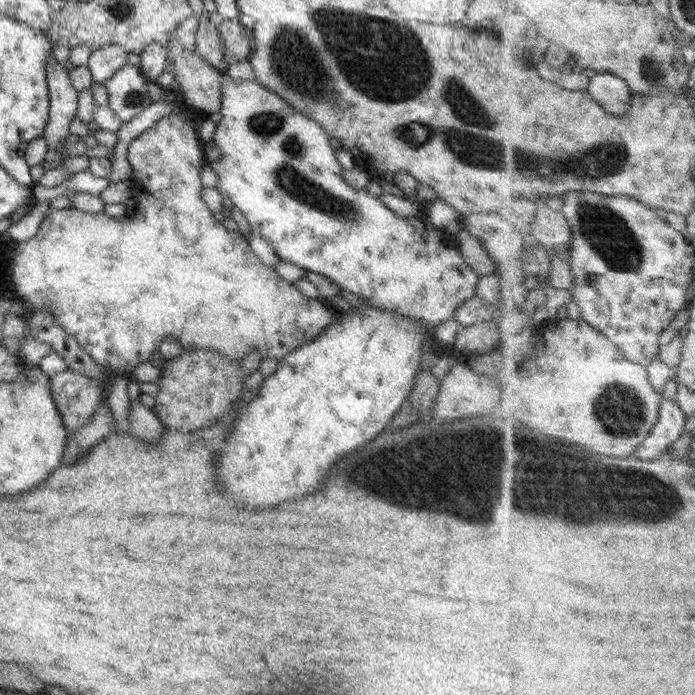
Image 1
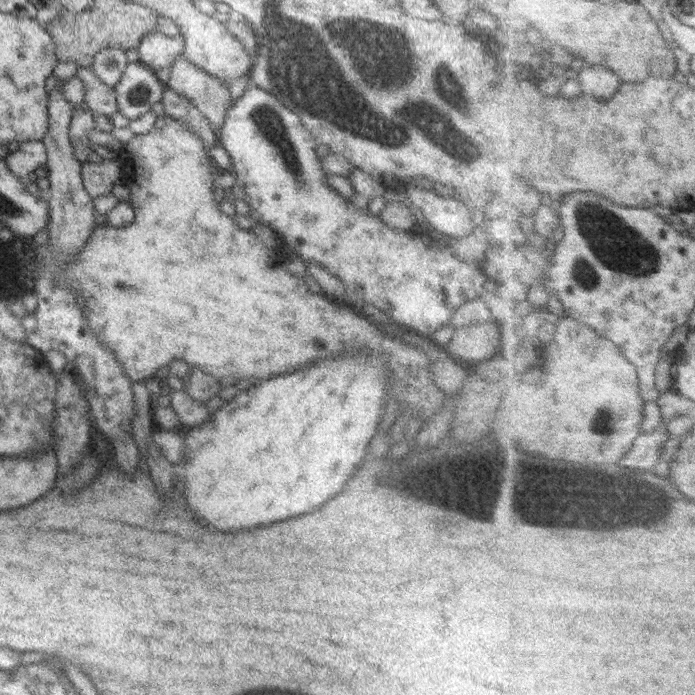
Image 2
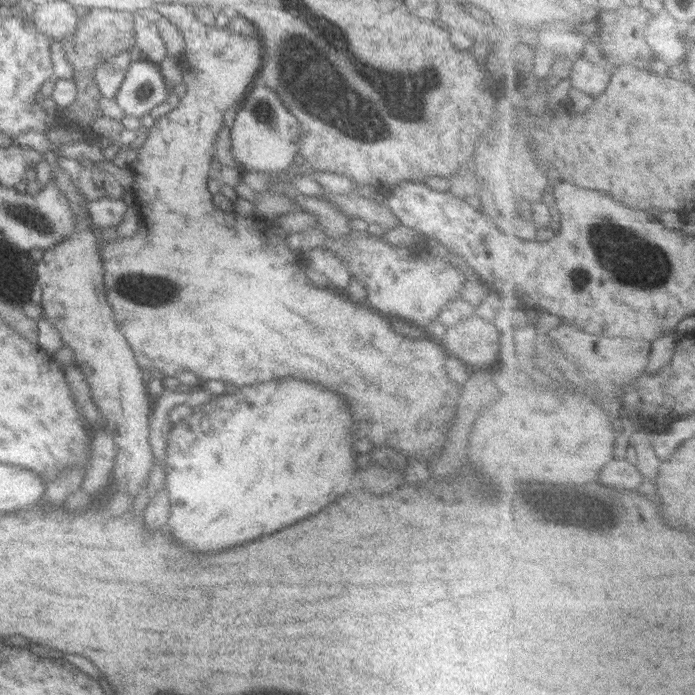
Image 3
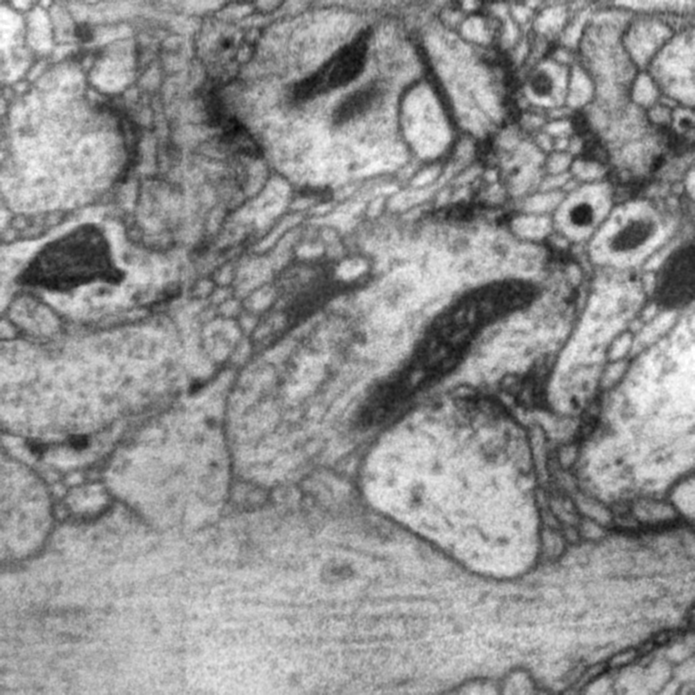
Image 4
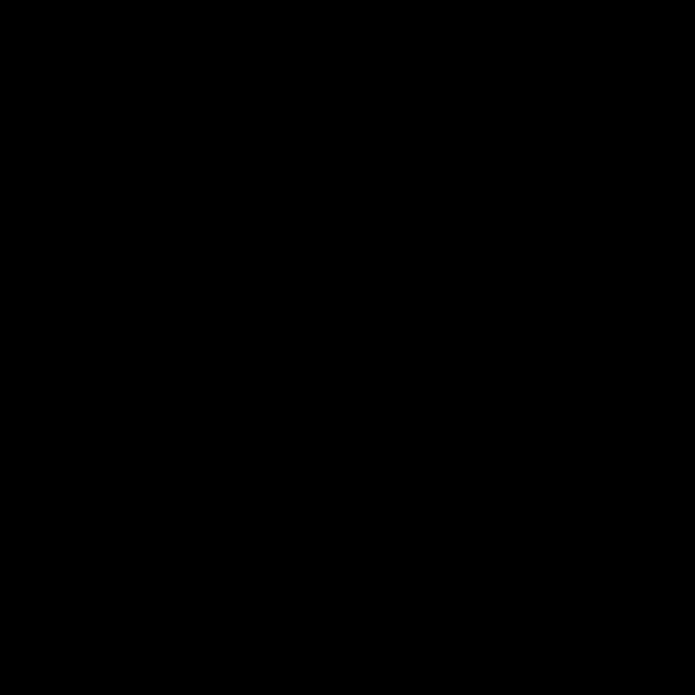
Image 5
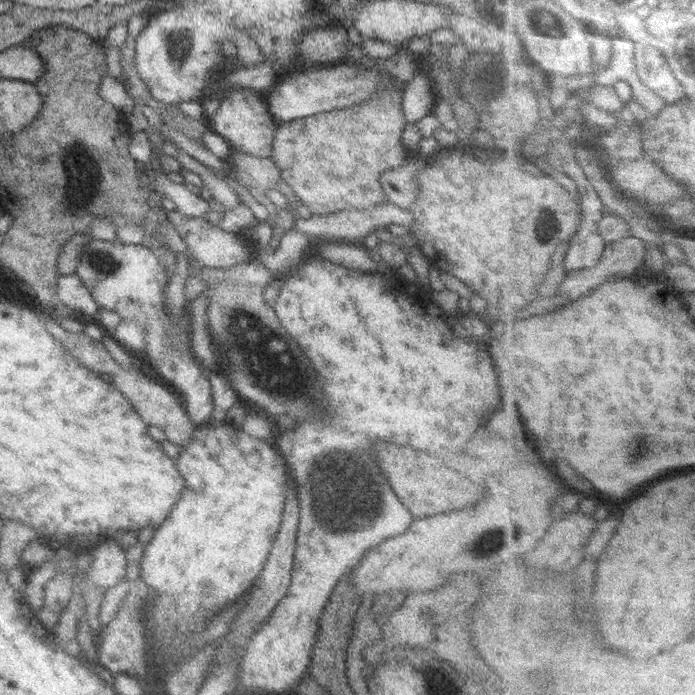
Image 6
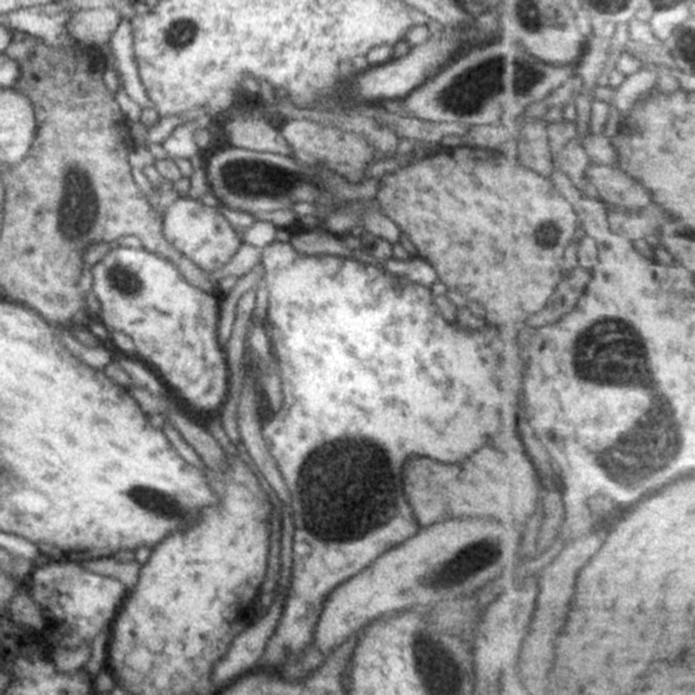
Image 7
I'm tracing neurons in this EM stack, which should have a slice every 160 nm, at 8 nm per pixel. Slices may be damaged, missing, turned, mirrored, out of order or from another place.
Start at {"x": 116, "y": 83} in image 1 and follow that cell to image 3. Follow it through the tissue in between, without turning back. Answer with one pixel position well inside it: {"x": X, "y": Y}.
{"x": 143, "y": 90}

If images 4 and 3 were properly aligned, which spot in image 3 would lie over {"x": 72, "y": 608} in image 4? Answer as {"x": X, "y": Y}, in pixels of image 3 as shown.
{"x": 622, "y": 608}

